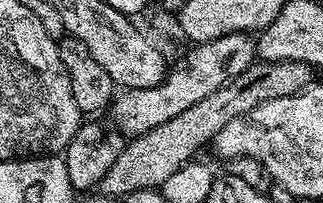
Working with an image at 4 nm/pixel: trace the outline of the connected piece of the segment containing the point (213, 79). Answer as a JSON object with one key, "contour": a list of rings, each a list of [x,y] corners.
{"contour":[[[230,33],[228,37],[216,37],[216,41],[199,43],[189,49],[191,51],[175,67],[173,64],[169,68],[166,78],[160,85],[152,85],[148,89],[126,89],[115,98],[112,104],[115,119],[113,122],[119,131],[130,137],[143,135],[150,129],[156,129],[156,125],[164,125],[164,121],[172,121],[172,117],[180,117],[184,109],[192,109],[196,101],[204,101],[204,97],[209,97],[211,93],[216,93],[216,89],[240,77],[240,73],[244,73],[244,69],[248,69],[256,61],[256,43],[247,33]]]}

